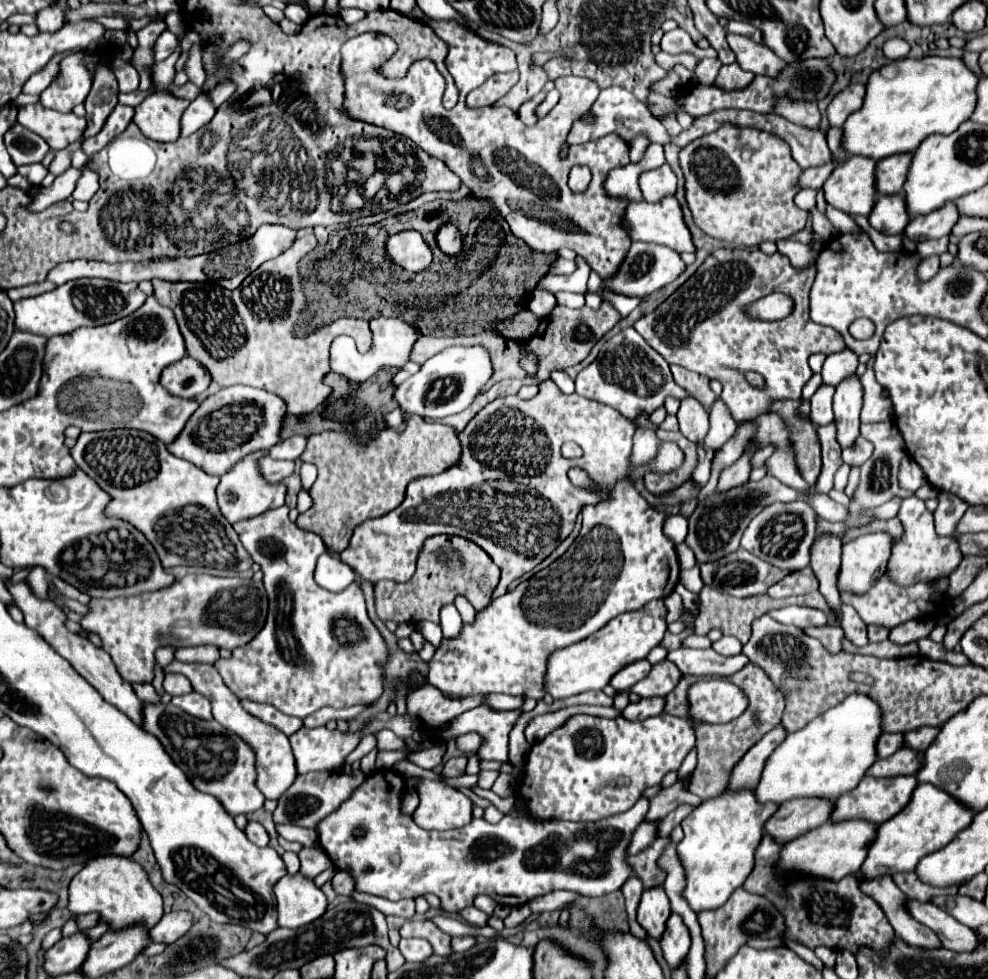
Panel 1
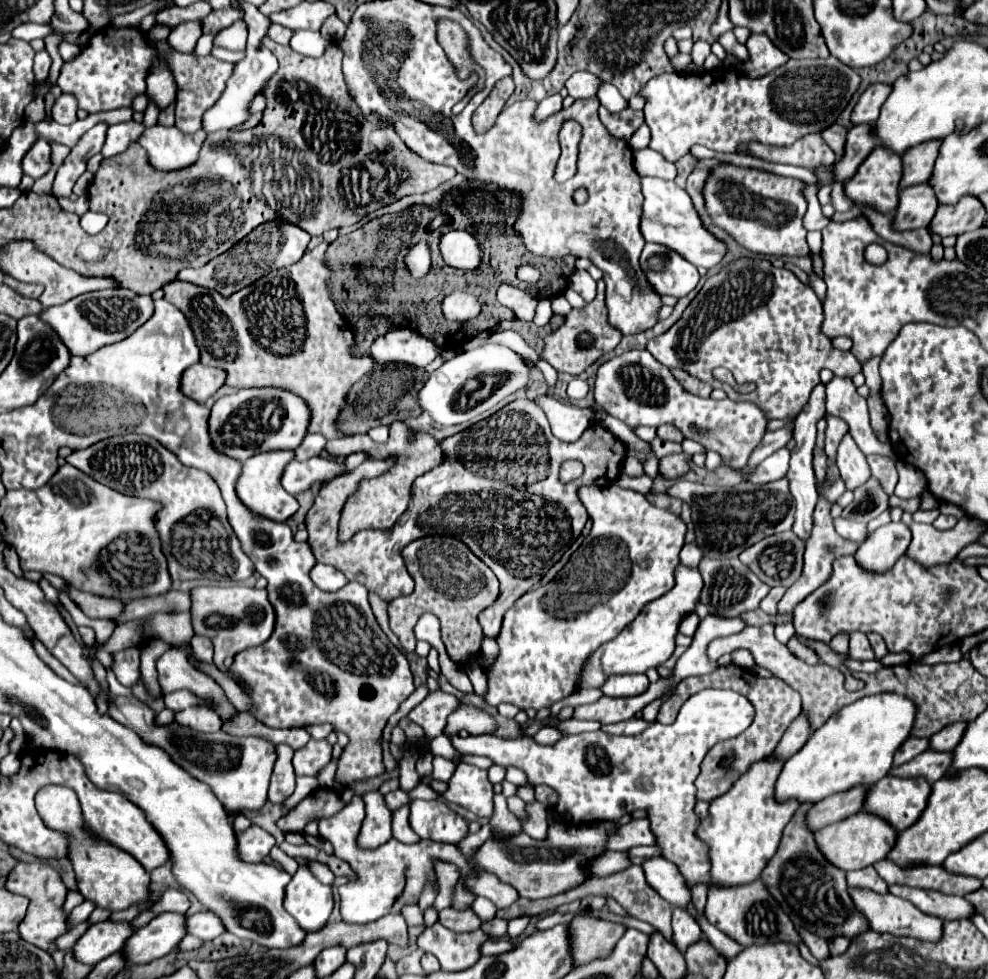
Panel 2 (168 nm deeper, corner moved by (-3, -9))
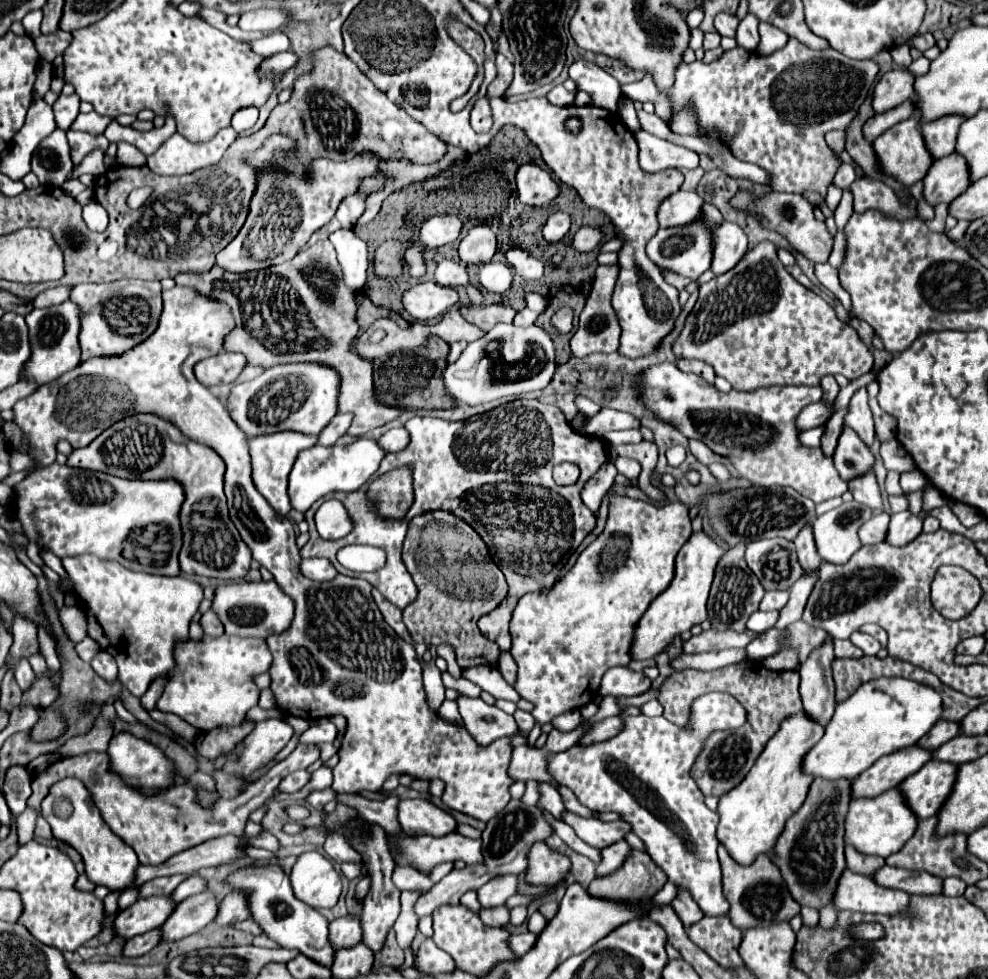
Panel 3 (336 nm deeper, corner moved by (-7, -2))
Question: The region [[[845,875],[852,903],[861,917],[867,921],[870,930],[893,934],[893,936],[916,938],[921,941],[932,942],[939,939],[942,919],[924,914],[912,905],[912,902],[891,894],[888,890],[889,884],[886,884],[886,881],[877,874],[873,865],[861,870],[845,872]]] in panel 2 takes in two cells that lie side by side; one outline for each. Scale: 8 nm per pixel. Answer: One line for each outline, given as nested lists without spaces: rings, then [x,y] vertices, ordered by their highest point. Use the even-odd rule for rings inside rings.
[[[873,865],[861,870],[845,872],[845,875],[849,887],[867,888],[880,894],[889,891],[889,884],[877,874]]]
[[[849,887],[848,892],[853,905],[861,914],[861,917],[867,921],[870,930],[929,942],[937,941],[941,935],[943,923],[941,918],[924,914],[916,906],[912,905],[912,902],[894,896],[890,891],[880,894],[867,888]]]

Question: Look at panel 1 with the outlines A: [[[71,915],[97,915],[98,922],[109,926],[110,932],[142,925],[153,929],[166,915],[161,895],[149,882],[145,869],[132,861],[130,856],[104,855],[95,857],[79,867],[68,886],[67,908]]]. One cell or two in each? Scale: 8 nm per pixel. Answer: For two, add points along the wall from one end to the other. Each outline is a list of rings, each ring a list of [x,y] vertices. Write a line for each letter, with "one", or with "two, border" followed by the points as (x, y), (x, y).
A: one

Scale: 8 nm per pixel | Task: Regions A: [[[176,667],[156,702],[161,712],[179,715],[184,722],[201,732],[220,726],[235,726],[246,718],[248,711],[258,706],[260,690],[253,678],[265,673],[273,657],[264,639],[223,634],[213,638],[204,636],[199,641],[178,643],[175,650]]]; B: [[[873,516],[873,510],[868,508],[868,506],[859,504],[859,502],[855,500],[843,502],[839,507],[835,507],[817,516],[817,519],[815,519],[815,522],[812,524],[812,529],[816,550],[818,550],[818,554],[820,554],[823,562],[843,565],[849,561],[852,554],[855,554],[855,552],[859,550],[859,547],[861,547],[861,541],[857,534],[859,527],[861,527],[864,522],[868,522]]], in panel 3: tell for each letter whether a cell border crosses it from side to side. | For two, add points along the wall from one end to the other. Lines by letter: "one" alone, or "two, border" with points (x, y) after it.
A: one
B: one

